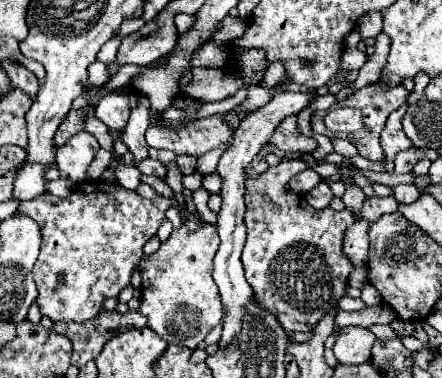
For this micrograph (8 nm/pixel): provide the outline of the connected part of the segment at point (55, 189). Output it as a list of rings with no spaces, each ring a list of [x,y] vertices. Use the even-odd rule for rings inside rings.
[[[57,179],[57,181],[49,181],[47,183],[47,191],[55,197],[65,197],[73,191],[73,183],[69,179]]]

